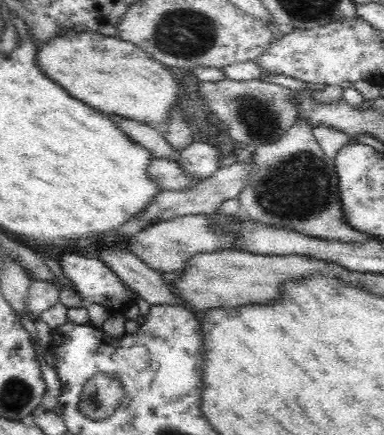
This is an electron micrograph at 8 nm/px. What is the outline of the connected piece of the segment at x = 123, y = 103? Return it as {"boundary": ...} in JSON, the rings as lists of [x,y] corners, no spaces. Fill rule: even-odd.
{"boundary":[[[69,30],[61,35],[49,39],[36,54],[37,64],[41,70],[59,86],[62,86],[73,98],[81,100],[105,112],[113,113],[127,119],[139,121],[149,125],[157,125],[164,130],[169,122],[170,107],[177,103],[180,89],[179,81],[165,64],[157,62],[145,51],[125,39],[93,32],[76,32]]]}

